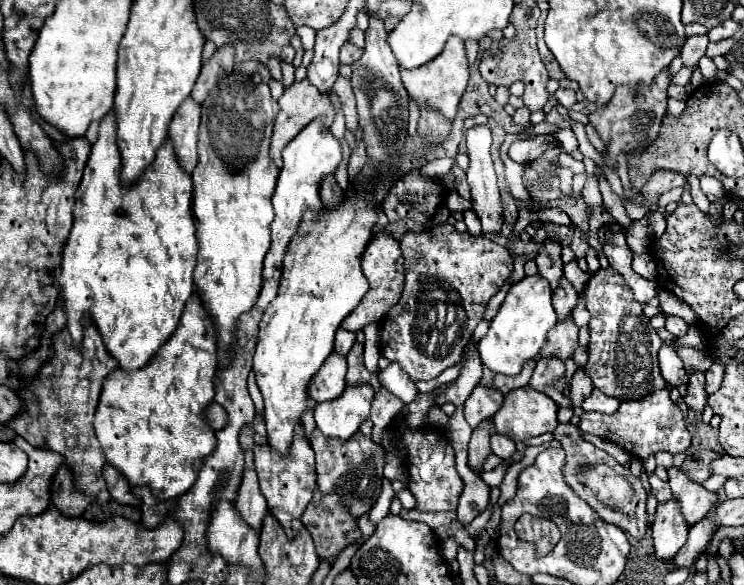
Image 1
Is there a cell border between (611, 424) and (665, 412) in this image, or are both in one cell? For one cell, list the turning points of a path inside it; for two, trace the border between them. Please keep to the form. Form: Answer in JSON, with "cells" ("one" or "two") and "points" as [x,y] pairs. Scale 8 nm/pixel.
{"cells":"one","points":[[637,421]]}

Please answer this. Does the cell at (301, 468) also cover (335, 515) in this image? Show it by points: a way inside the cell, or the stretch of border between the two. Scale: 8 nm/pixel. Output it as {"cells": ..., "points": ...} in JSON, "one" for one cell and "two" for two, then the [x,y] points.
{"cells":"two","points":[[300,520],[300,518],[304,515],[307,505],[309,505],[309,503],[311,502],[313,491],[316,488]]}

